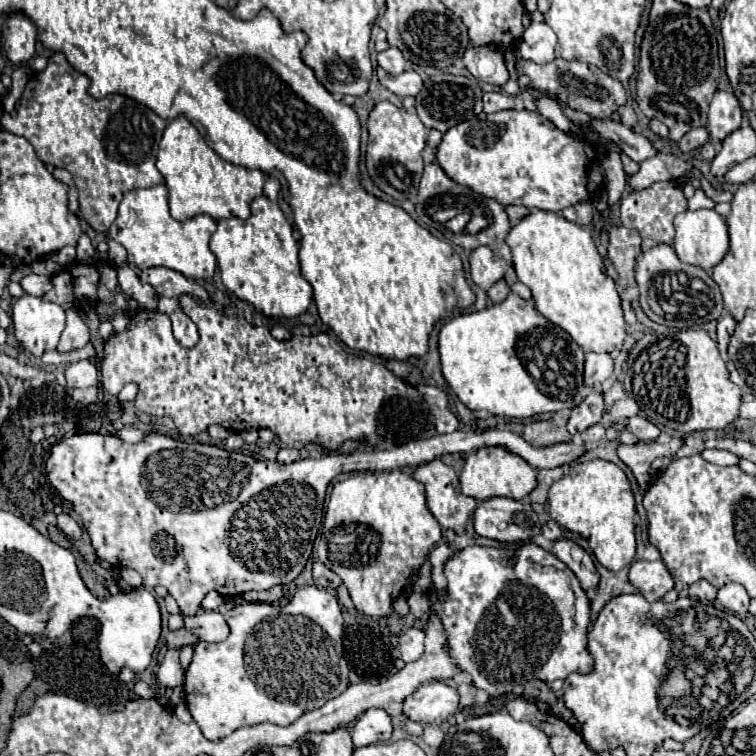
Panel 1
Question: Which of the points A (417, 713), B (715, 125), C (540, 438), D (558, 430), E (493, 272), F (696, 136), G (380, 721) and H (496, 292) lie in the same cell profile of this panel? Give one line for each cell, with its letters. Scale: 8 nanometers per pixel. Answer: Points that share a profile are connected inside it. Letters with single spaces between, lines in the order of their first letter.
A
B
C D
E
F
G
H

